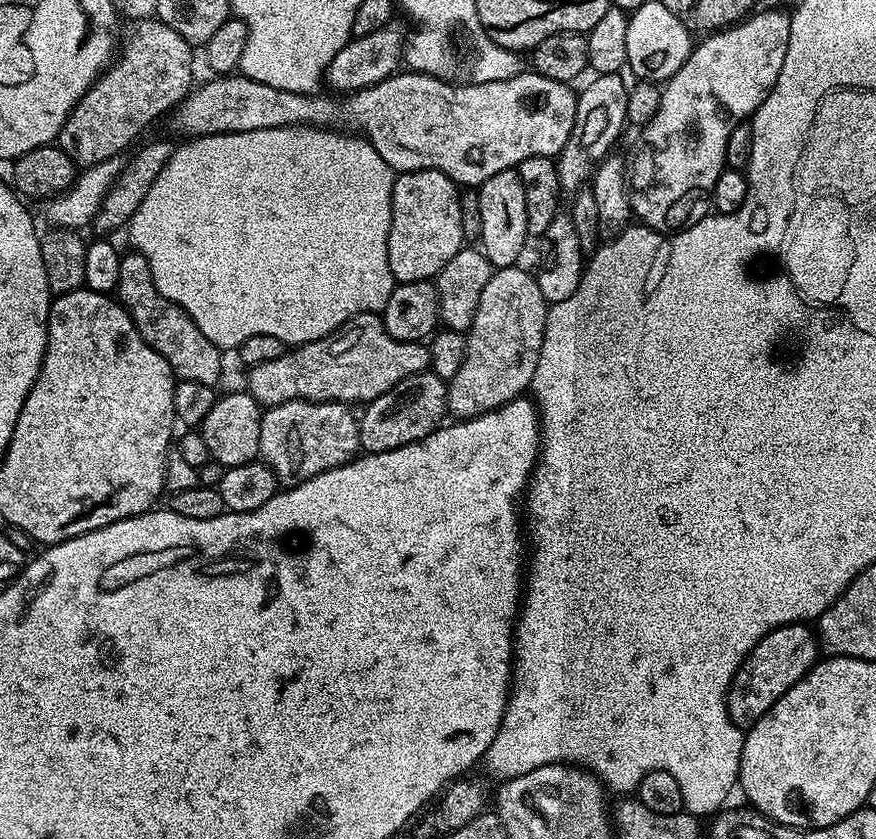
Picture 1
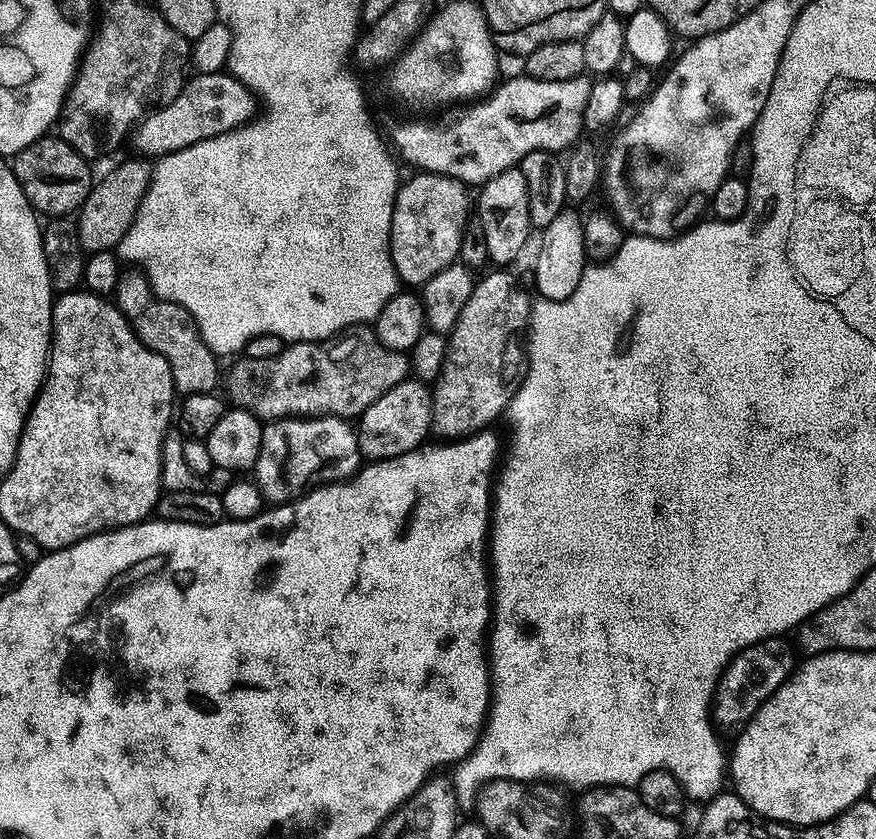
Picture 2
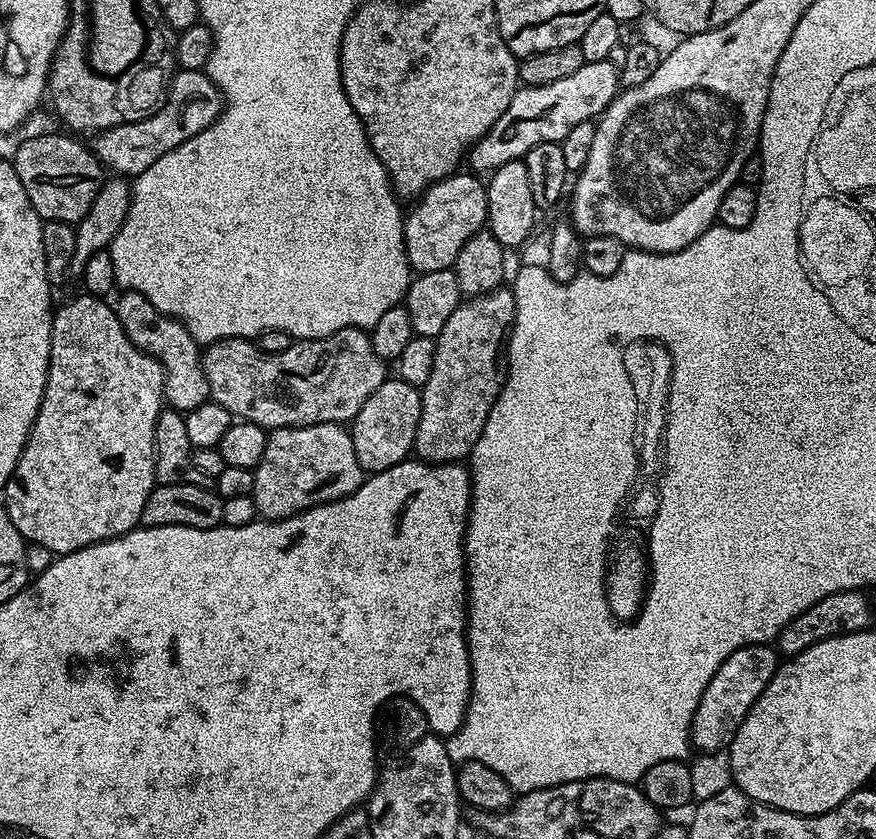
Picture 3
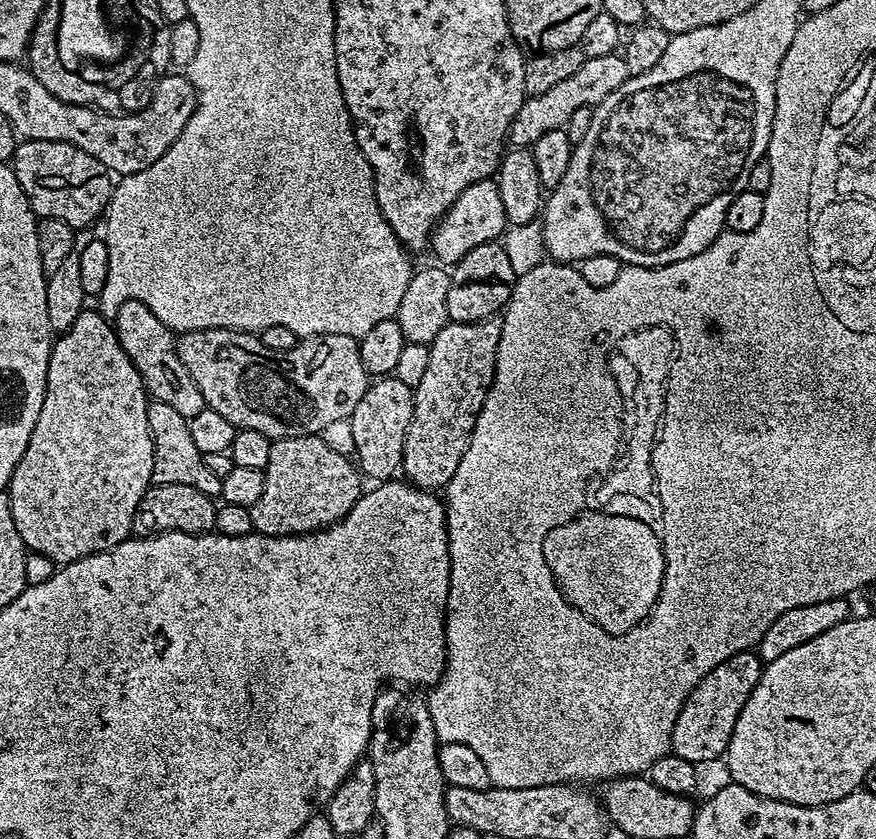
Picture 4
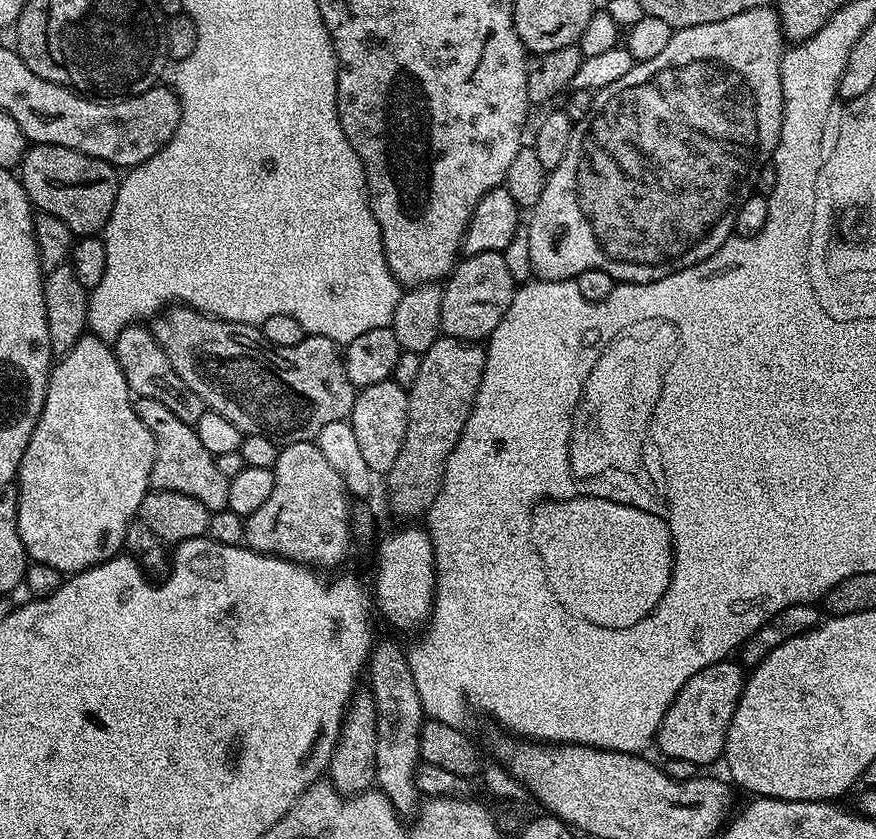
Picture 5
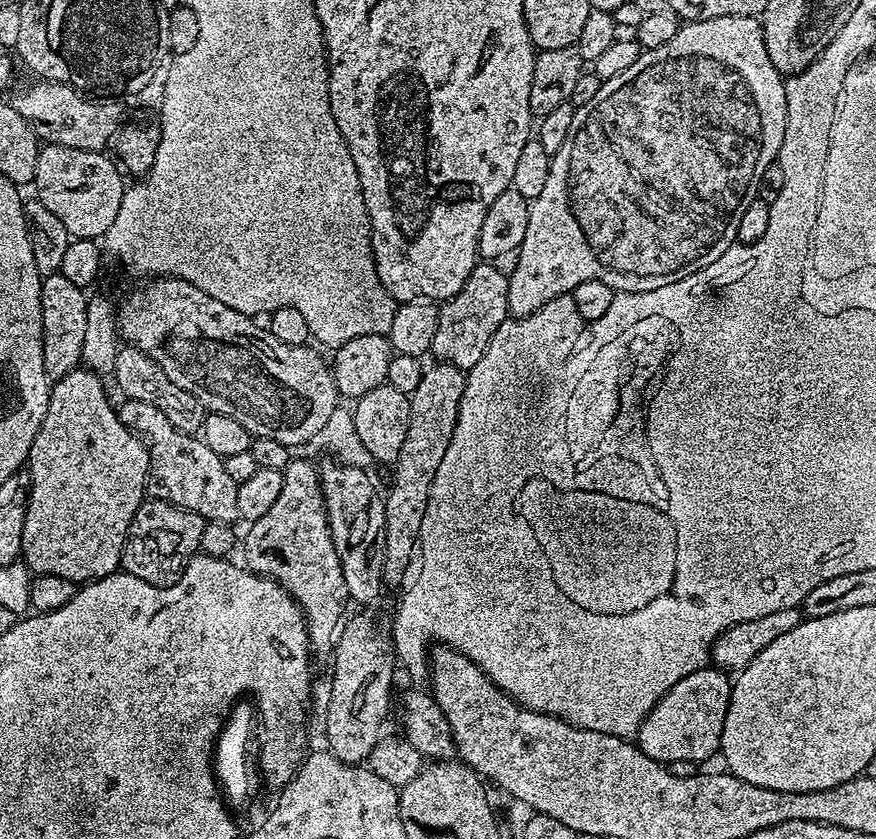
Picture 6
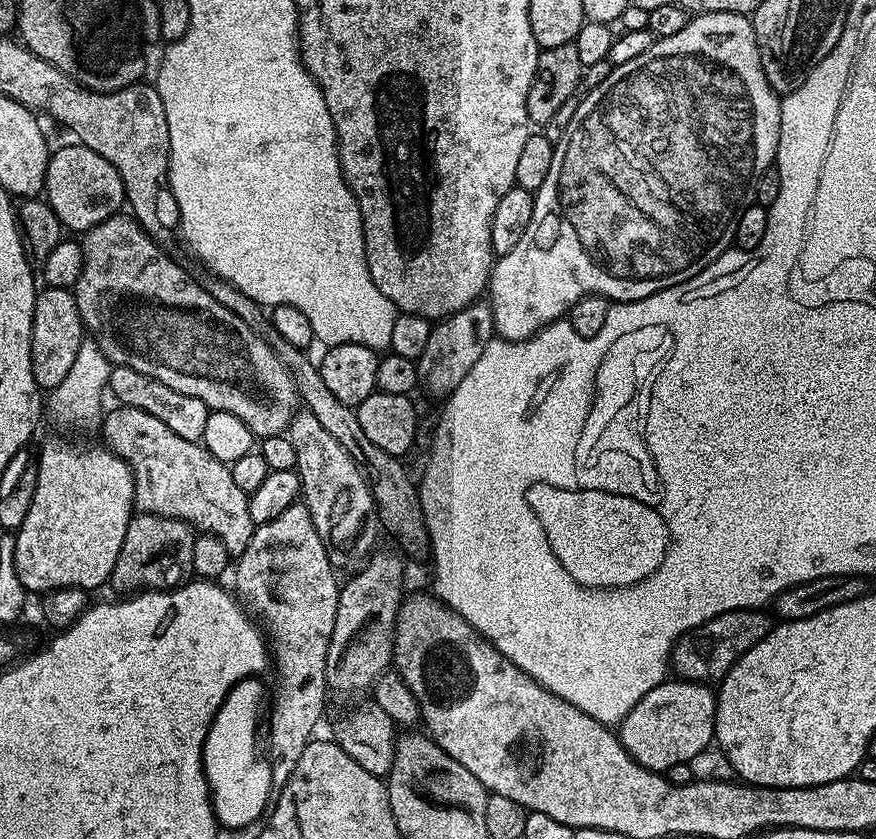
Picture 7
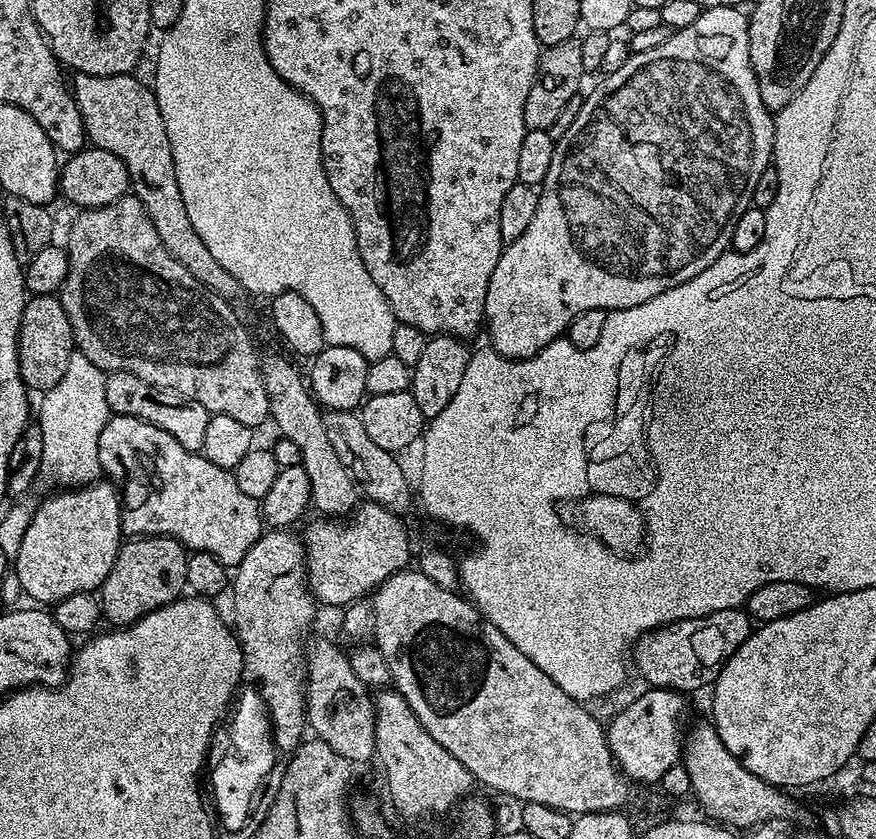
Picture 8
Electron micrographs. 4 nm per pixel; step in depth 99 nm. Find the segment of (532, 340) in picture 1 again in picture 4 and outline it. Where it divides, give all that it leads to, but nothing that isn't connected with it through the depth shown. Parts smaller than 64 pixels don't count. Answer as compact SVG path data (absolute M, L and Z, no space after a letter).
M479 320L469 324L449 322L442 330L438 330L438 338L428 345L430 363L424 371L422 382L412 394L412 421L410 430L406 430L406 442L402 446L402 476L407 483L417 488L440 490L454 478L454 470L458 470L458 462L462 462L462 454L466 454L466 446L470 442L470 434L474 430L474 422L482 410L482 402L486 402L488 387L492 385L498 354L498 338L502 334L500 320Z

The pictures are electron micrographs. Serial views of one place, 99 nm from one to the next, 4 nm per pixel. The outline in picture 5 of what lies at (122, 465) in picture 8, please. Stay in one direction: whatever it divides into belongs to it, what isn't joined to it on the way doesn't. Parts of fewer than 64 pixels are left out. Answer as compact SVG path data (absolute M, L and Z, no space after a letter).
M138 396L134 403L138 418L142 418L142 426L146 426L150 434L154 434L156 443L151 487L162 492L177 492L190 498L198 498L198 502L202 502L209 513L228 507L228 479L218 471L216 458L210 454L210 450L202 446L195 427L182 422L178 414L173 414L154 398Z

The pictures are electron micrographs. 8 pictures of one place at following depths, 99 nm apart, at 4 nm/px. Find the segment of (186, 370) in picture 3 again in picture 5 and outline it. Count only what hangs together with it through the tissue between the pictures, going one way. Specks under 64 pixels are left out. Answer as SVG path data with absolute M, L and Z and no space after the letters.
M140 322L128 324L114 341L118 366L122 366L129 392L133 397L154 398L162 402L162 406L168 407L173 414L178 414L182 422L195 426L206 410L202 398L198 398L198 394L194 394L194 390L190 390L190 386L186 386L182 378L178 378L178 374L170 366L170 358L166 358L162 346L158 346L151 327L144 325L143 328L142 325Z

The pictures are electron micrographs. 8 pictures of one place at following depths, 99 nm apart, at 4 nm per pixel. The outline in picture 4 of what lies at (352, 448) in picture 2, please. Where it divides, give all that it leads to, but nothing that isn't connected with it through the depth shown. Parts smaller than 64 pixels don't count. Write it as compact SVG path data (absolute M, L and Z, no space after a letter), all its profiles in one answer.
M323 435L299 436L286 438L273 443L270 450L270 462L264 467L266 486L262 486L262 494L258 502L254 502L252 510L253 529L261 536L307 536L310 532L318 532L336 524L358 502L362 494L360 480L362 473L351 459L348 460L336 448L331 448L324 441Z

